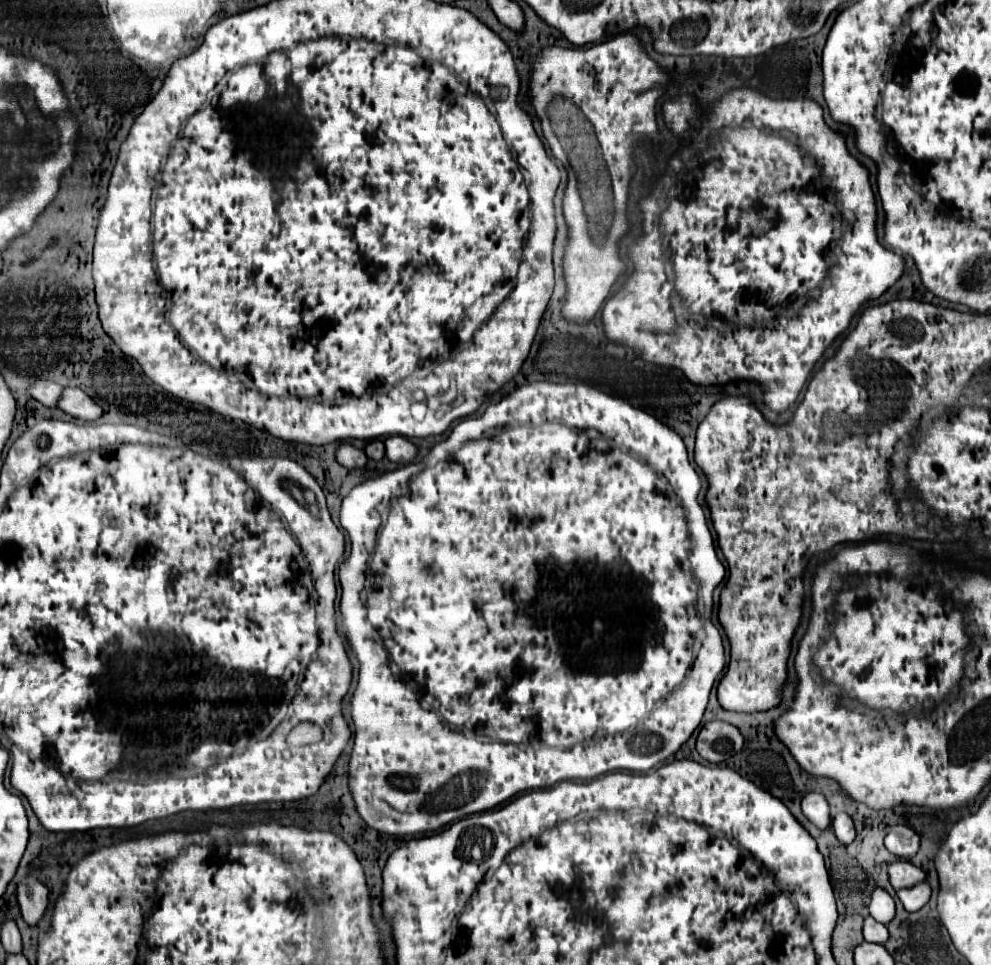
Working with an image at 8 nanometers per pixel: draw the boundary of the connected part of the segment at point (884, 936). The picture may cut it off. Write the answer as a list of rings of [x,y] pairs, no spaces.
[[[866,917],[866,921],[864,921],[864,939],[868,943],[880,943],[880,945],[884,945],[888,941],[888,929],[886,929],[886,925],[874,921],[872,917]]]

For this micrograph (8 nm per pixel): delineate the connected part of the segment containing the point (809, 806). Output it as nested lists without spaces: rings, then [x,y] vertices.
[[[818,793],[806,795],[802,801],[802,813],[822,831],[830,827],[830,809],[822,795],[818,795]]]

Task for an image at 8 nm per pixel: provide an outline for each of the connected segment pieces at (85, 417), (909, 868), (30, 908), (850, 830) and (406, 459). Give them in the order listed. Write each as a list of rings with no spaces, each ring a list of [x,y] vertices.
[[[66,387],[64,395],[58,403],[58,407],[62,411],[66,411],[68,415],[80,419],[80,421],[98,421],[102,417],[102,407],[98,407],[98,403],[94,403],[92,397],[88,397],[82,389],[76,387]]]
[[[898,859],[898,861],[890,863],[888,865],[888,875],[890,875],[890,883],[896,891],[904,889],[904,887],[912,887],[912,885],[926,879],[926,873],[906,859]]]
[[[24,879],[18,885],[18,903],[26,925],[36,927],[48,907],[48,889],[36,879]]]
[[[838,813],[838,815],[834,817],[834,821],[832,821],[832,829],[834,829],[838,841],[844,843],[844,845],[852,843],[854,837],[856,837],[854,823],[852,823],[852,819],[850,819],[848,813]]]
[[[388,437],[386,439],[386,457],[394,463],[412,463],[418,455],[418,449],[406,437]]]

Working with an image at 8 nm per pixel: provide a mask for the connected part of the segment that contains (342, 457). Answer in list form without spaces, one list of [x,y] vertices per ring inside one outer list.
[[[342,445],[336,451],[336,459],[340,465],[348,467],[348,469],[364,469],[368,463],[368,457],[362,449],[354,447],[354,445]]]

